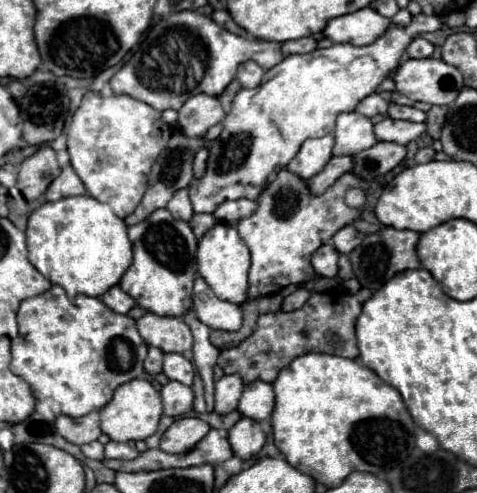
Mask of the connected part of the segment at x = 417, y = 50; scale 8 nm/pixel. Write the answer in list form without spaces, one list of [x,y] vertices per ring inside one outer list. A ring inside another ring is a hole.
[[[413,38],[413,42],[407,46],[409,58],[429,58],[433,54],[433,44],[423,38]]]

